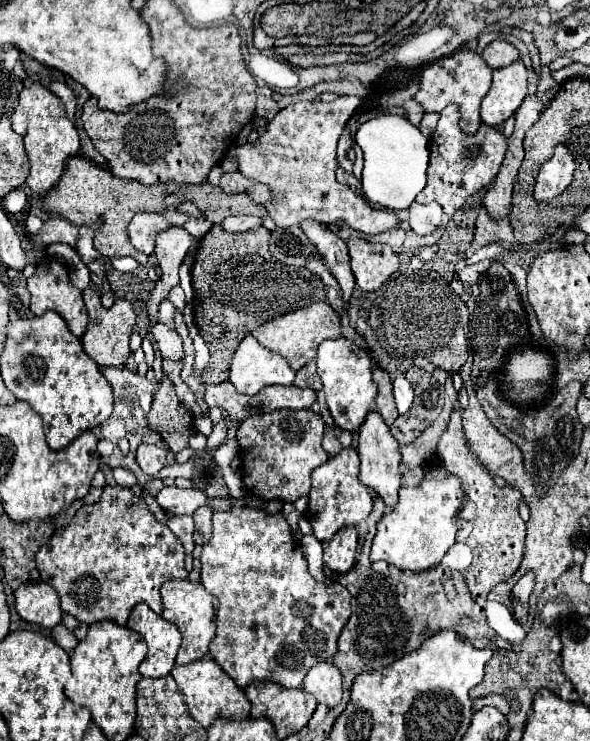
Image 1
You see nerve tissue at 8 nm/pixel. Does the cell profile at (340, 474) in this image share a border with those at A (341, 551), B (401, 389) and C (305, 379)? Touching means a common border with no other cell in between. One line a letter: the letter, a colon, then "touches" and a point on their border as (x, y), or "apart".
A: touches (338, 530)
B: apart
C: apart

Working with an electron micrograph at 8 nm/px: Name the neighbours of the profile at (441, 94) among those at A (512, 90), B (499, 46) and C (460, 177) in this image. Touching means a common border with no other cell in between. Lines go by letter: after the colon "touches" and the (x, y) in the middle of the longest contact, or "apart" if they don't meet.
A: touches (484, 96)
B: touches (486, 62)
C: touches (459, 110)

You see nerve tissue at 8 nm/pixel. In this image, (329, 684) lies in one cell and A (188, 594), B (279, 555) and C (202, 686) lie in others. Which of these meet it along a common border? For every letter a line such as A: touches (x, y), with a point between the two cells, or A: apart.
A: apart
B: touches (313, 666)
C: apart

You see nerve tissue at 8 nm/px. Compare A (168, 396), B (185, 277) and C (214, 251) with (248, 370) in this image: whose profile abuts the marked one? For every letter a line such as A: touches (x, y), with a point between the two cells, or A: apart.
A: apart
B: apart
C: touches (233, 354)

